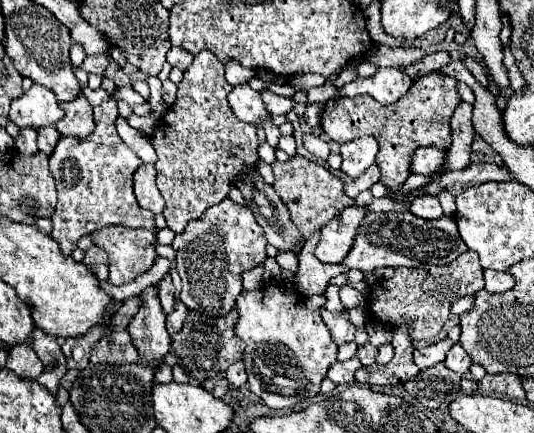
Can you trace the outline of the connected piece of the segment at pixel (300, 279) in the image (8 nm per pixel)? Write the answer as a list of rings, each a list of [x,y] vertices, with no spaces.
[[[319,231],[306,240],[302,252],[300,252],[300,266],[298,266],[298,272],[294,276],[294,284],[298,286],[298,292],[304,294],[304,296],[312,296],[312,294],[320,294],[326,290],[328,282],[338,276],[338,274],[344,274],[349,271],[346,266],[338,264],[338,266],[330,266],[330,264],[324,264],[320,262],[316,256],[314,256],[314,248],[319,241]]]

